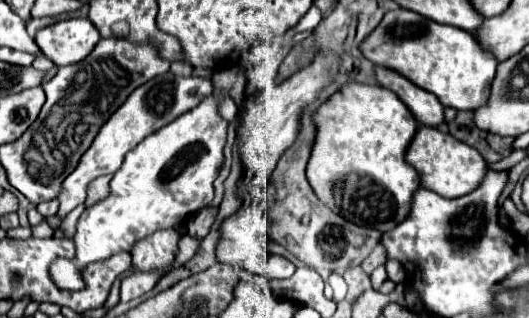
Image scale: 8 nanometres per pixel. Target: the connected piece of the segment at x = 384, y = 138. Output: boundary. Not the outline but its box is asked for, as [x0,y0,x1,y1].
[307,83,419,233]

